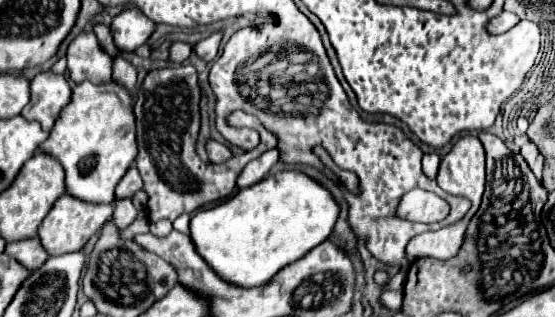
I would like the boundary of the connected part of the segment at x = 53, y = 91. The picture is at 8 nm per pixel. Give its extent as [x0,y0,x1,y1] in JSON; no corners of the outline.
[20,72,70,132]

